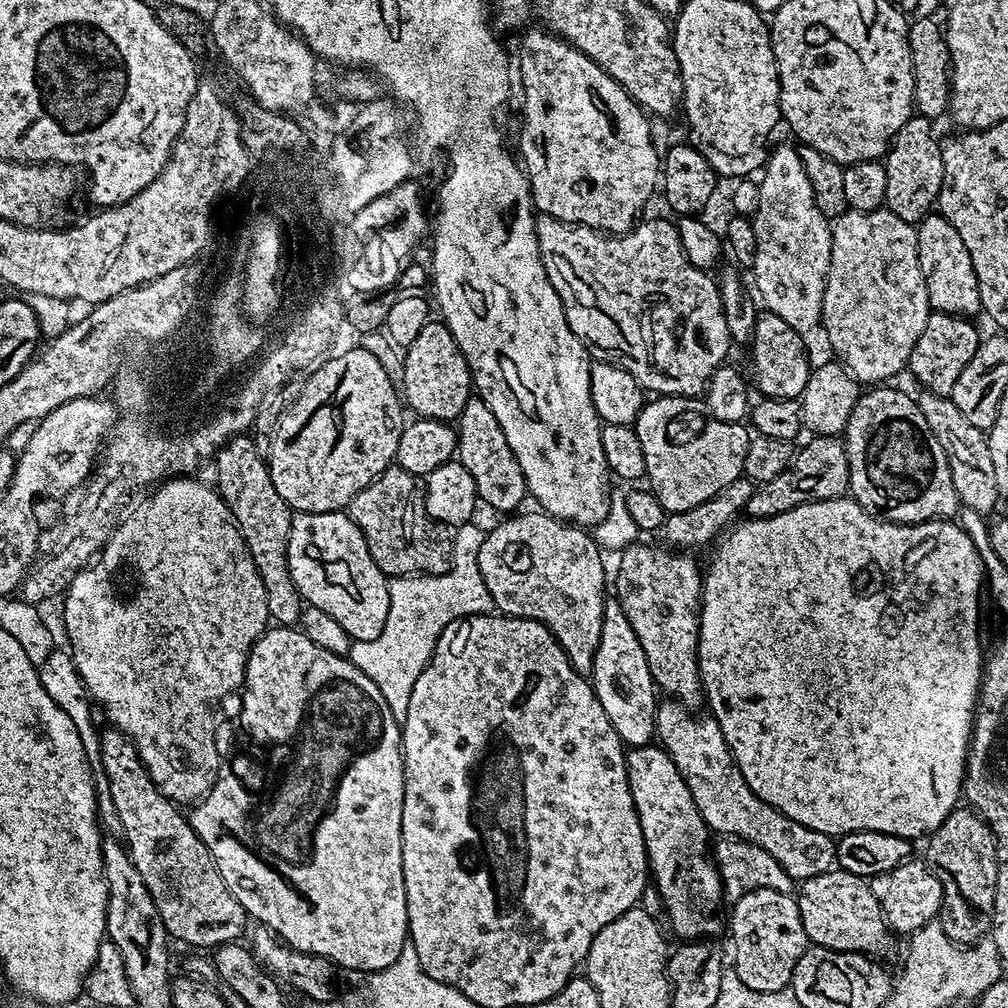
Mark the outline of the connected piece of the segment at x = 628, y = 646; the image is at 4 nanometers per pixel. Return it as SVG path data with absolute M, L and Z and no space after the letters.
M615 598L604 602L602 636L594 654L590 683L598 702L602 702L602 710L606 710L606 718L610 718L610 726L614 726L614 734L620 736L621 744L640 748L653 743L658 689L650 674L650 662L646 662L646 654L642 651L642 642L638 642L638 634L634 634L630 618L626 618L619 600Z

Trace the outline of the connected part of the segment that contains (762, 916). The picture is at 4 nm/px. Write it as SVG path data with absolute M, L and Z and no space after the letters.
M754 890L750 894L742 894L731 905L732 907L732 956L736 959L734 970L738 978L750 990L755 992L783 992L792 983L794 966L798 958L810 946L806 930L802 926L800 902L795 895L778 890Z

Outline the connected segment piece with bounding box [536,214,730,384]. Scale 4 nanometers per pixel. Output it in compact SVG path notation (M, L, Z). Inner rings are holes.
M537 215L536 237L540 247L540 260L562 302L566 322L570 322L570 330L574 330L574 334L589 349L597 348L600 351L599 359L601 361L617 364L619 368L624 368L627 372L632 368L660 368L662 366L668 374L678 376L690 384L692 382L698 384L700 380L710 379L714 370L729 359L730 339L726 314L723 313L722 308L722 298L719 296L719 286L705 269L692 265L690 258L684 253L679 227L673 221L671 224L668 220L643 220L641 219L635 226L629 228L627 232L609 234L601 232L598 228L587 228L584 224L571 224L562 222L553 216ZM576 264L582 264L582 268L590 268L594 278L606 280L608 290L620 288L624 292L632 292L634 296L638 292L638 294L642 294L640 298L646 296L648 300L652 300L652 304L656 308L654 318L652 318L654 324L650 324L650 320L646 318L646 326L650 328L648 334L652 332L650 342L658 344L658 346L646 348L646 346L634 346L632 342L628 342L626 334L620 330L620 324L612 316L612 312L616 312L616 308L612 310L612 304L608 300L606 302L588 302L590 294L594 294L598 290L586 288L586 286L582 288L582 282L578 280L580 276L576 276ZM632 352L654 352L656 364L650 364L648 356L640 358L640 356L634 356Z

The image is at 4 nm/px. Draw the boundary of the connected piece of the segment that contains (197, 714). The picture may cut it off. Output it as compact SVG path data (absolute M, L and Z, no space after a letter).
M169 478L163 481L151 495L141 499L125 515L120 525L112 531L112 536L99 556L76 575L74 582L70 582L68 591L62 597L64 628L68 631L69 642L72 643L70 651L74 658L74 666L78 666L78 674L86 686L89 697L99 707L100 704L104 707L109 720L107 723L132 741L150 778L156 783L161 794L180 806L188 803L191 805L207 797L213 786L218 783L219 776L216 775L220 772L220 748L216 745L216 707L219 706L223 696L230 695L235 688L237 691L243 685L250 650L270 624L262 578L250 558L244 539L240 537L239 528L228 514L228 507L224 505L219 491L209 488L199 484L196 478Z

